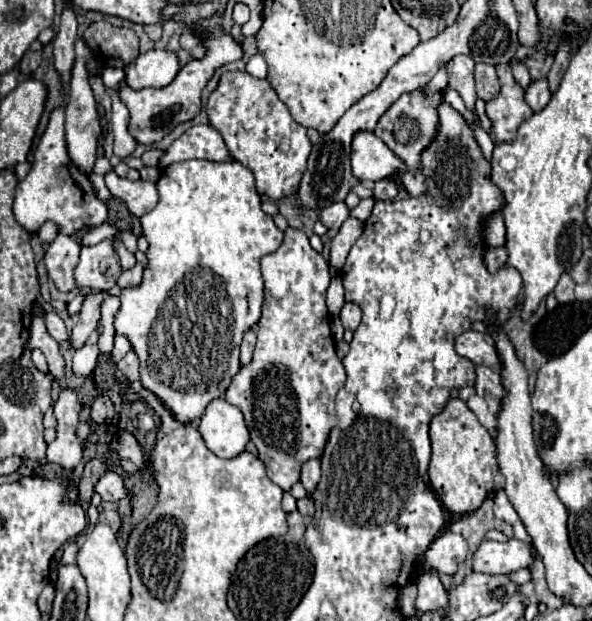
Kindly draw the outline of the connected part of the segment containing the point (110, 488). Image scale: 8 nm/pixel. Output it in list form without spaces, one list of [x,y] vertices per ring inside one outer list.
[[[105,472],[95,484],[95,492],[101,496],[103,502],[117,502],[127,494],[121,476],[117,476],[115,472]]]

